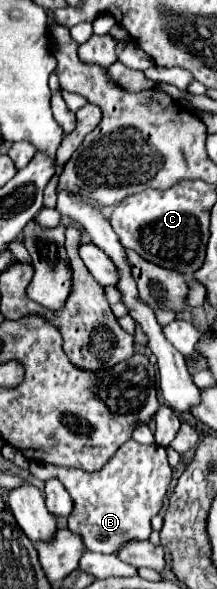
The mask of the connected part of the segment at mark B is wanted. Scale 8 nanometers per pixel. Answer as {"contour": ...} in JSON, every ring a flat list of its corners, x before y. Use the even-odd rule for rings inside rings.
{"contour":[[135,440,125,442,99,472,35,462,31,462,29,472,41,482,49,478,59,478,63,482,73,500,69,530,83,536,87,550,101,554,115,554,133,540,149,540,151,516,163,508,163,500,171,484,171,466,167,462,165,448,159,444,143,446]]}

